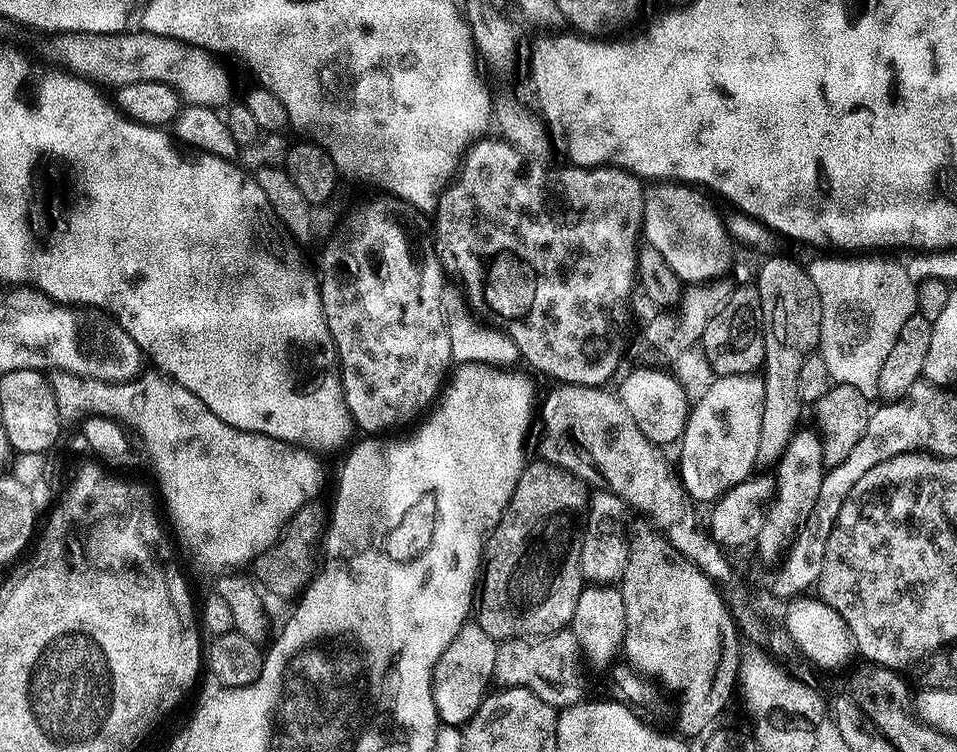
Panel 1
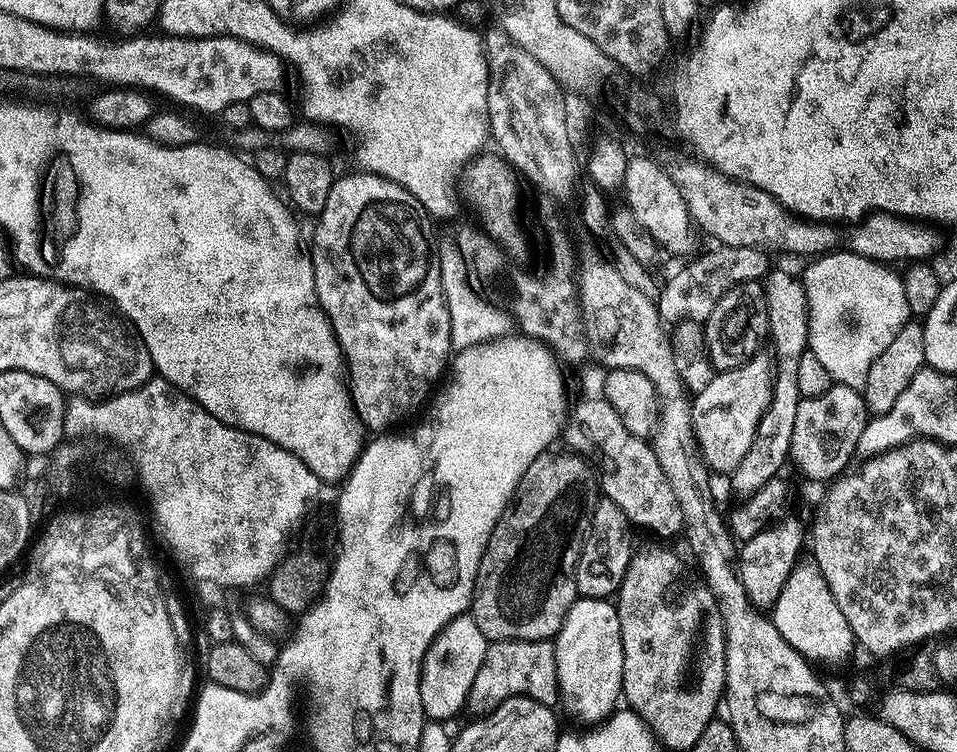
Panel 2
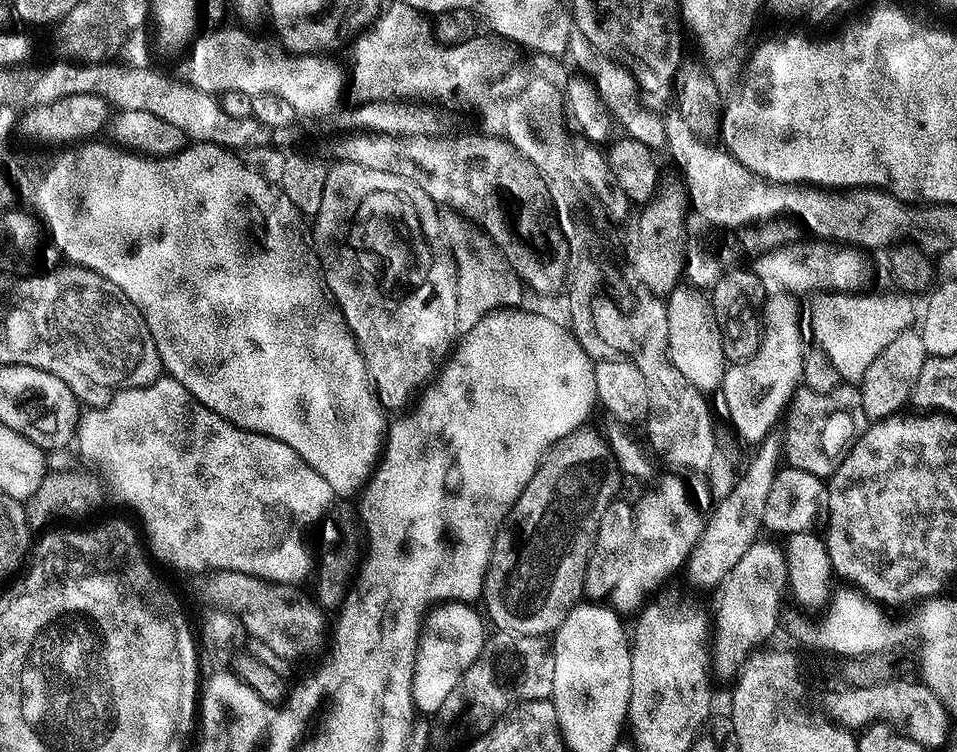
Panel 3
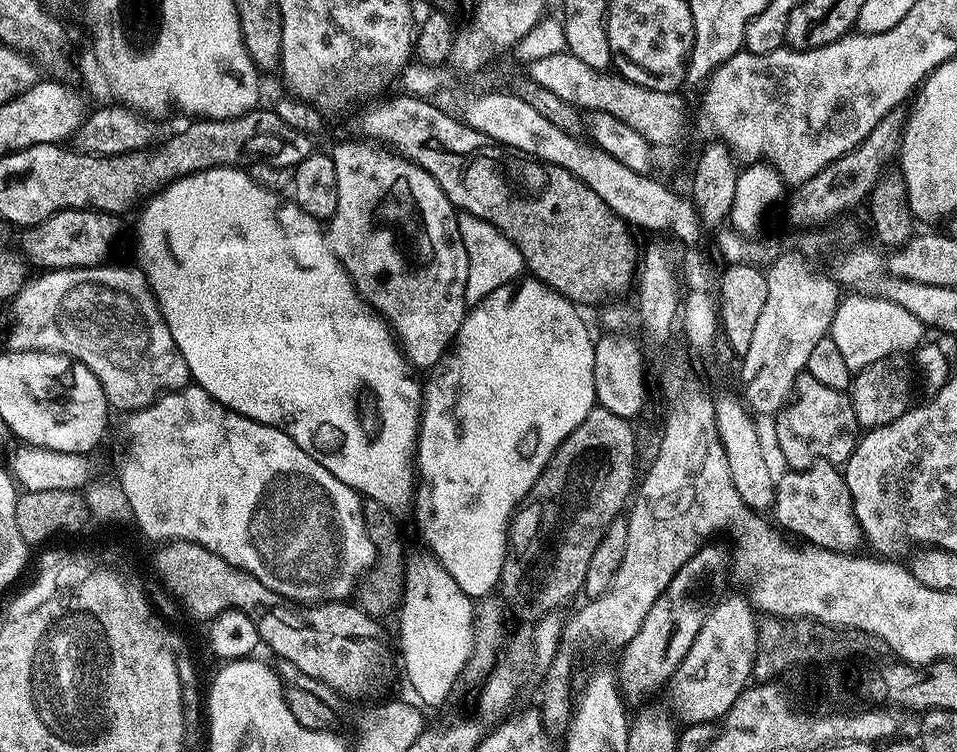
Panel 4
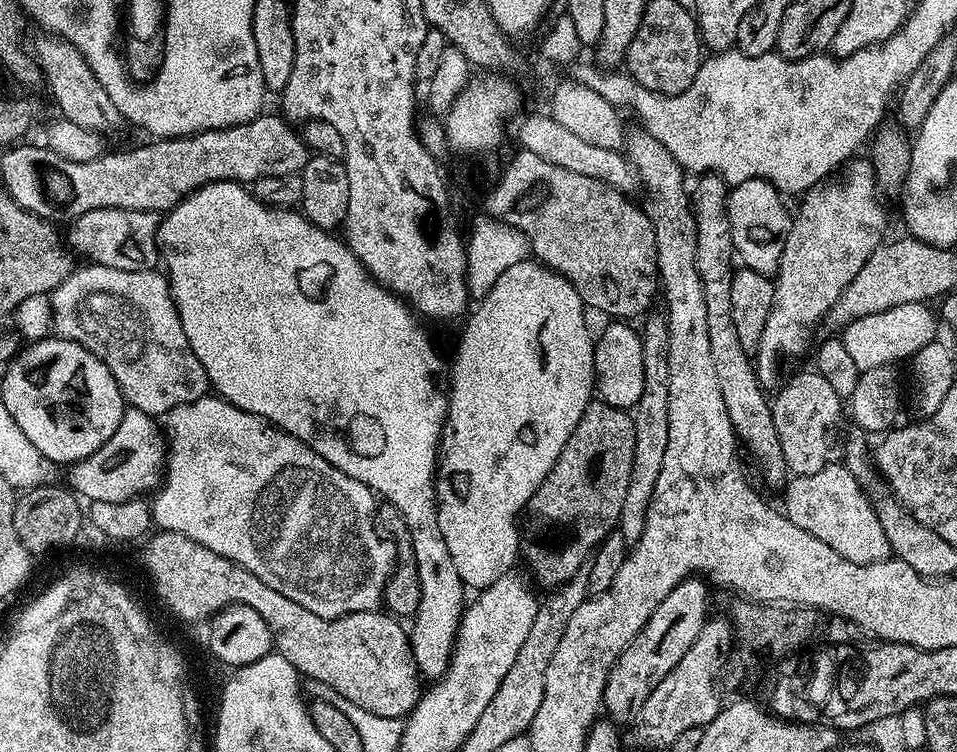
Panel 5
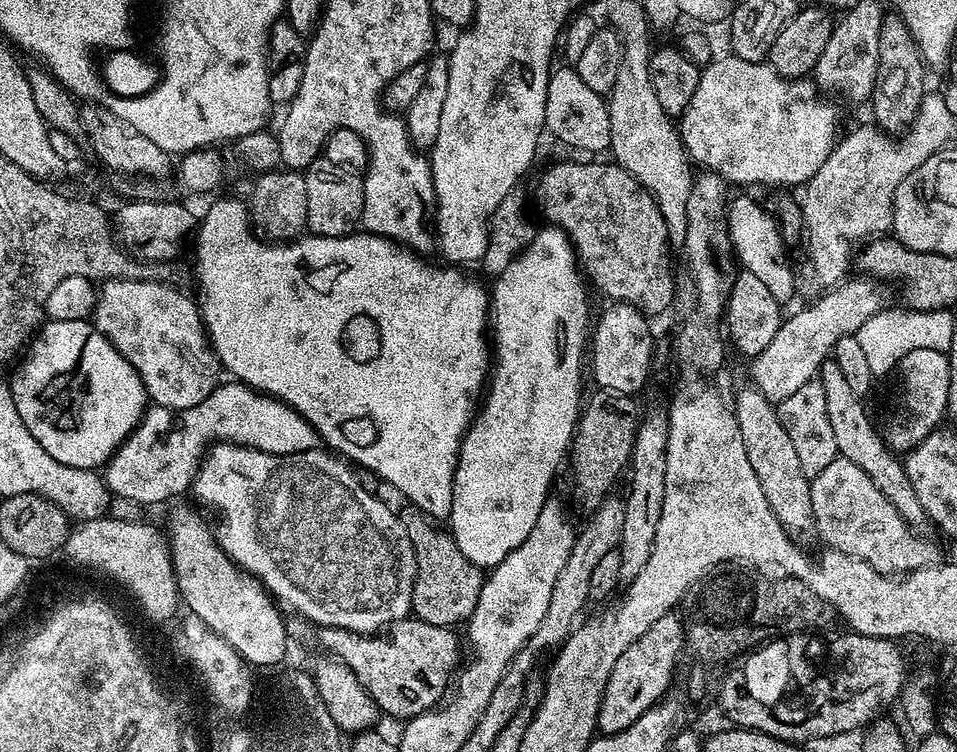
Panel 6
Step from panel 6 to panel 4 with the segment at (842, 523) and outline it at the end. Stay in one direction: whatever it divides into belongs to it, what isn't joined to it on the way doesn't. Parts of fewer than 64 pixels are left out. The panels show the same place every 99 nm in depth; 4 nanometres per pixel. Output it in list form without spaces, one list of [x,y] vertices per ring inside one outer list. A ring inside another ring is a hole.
[[[821,462],[813,468],[788,470],[785,473],[784,477],[780,476],[776,481],[775,523],[785,533],[793,532],[809,540],[809,545],[831,552],[851,553],[855,549],[852,547],[861,543],[862,533],[856,525],[856,515],[853,514],[852,499],[846,490],[843,471],[837,465]]]

